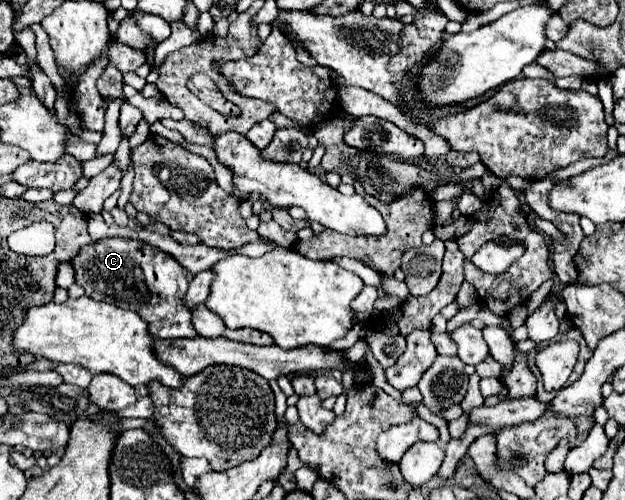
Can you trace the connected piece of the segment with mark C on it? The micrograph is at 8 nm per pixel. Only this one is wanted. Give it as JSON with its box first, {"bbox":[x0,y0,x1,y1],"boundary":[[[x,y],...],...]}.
{"bbox":[72,239,198,339],"boundary":[[[100,239],[96,245],[84,247],[84,251],[72,259],[72,265],[76,269],[76,283],[86,289],[86,295],[96,301],[108,301],[140,313],[148,321],[156,339],[198,335],[192,327],[184,297],[176,297],[176,291],[188,291],[188,283],[194,279],[194,275],[170,253],[164,253],[158,247],[138,239]]]}

